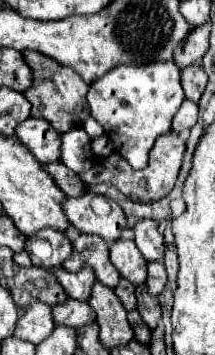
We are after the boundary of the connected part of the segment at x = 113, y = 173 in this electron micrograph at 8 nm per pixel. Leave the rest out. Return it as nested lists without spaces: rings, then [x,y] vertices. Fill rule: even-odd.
[[[169,132],[167,136],[161,136],[149,156],[149,166],[145,170],[133,170],[129,168],[129,164],[123,160],[123,156],[119,156],[119,152],[113,152],[111,156],[99,160],[89,172],[85,172],[81,176],[81,180],[85,184],[99,184],[99,182],[109,182],[115,188],[119,188],[119,192],[123,192],[125,196],[129,196],[135,202],[157,202],[161,198],[165,198],[177,180],[179,168],[181,168],[181,160],[183,160],[183,152],[185,152],[185,142],[181,140],[181,136],[177,132]]]

